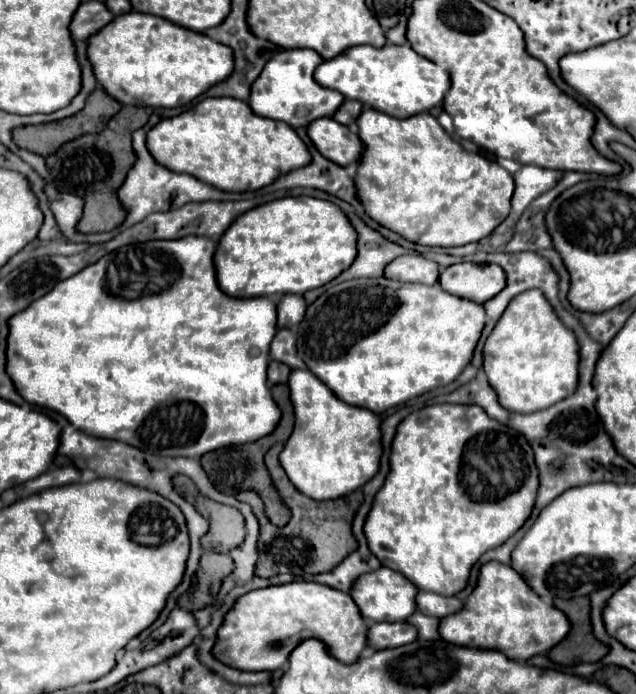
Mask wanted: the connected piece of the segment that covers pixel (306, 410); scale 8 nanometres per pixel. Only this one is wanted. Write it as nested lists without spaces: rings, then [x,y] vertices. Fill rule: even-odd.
[[[293,370],[289,388],[295,408],[295,430],[279,456],[289,480],[315,500],[335,500],[369,482],[379,472],[383,454],[381,418],[365,408],[345,404],[307,370]]]

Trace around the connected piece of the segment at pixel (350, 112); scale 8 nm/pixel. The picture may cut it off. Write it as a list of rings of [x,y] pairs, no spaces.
[[[345,100],[343,108],[339,108],[339,112],[335,112],[333,120],[337,120],[339,124],[349,126],[351,122],[355,122],[355,120],[357,120],[357,116],[361,114],[361,110],[363,110],[363,104],[361,104],[361,102],[355,102],[355,100]]]

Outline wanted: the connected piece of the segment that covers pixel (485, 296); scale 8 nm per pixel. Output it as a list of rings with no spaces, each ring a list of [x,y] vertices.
[[[461,262],[441,272],[439,284],[455,296],[485,304],[507,286],[507,276],[499,264]]]

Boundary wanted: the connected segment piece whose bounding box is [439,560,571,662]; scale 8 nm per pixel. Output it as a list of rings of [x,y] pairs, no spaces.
[[[495,560],[481,566],[479,584],[465,600],[465,606],[439,624],[439,634],[451,644],[501,650],[519,662],[549,652],[569,634],[569,630],[571,622],[555,604],[541,600],[519,572]]]

